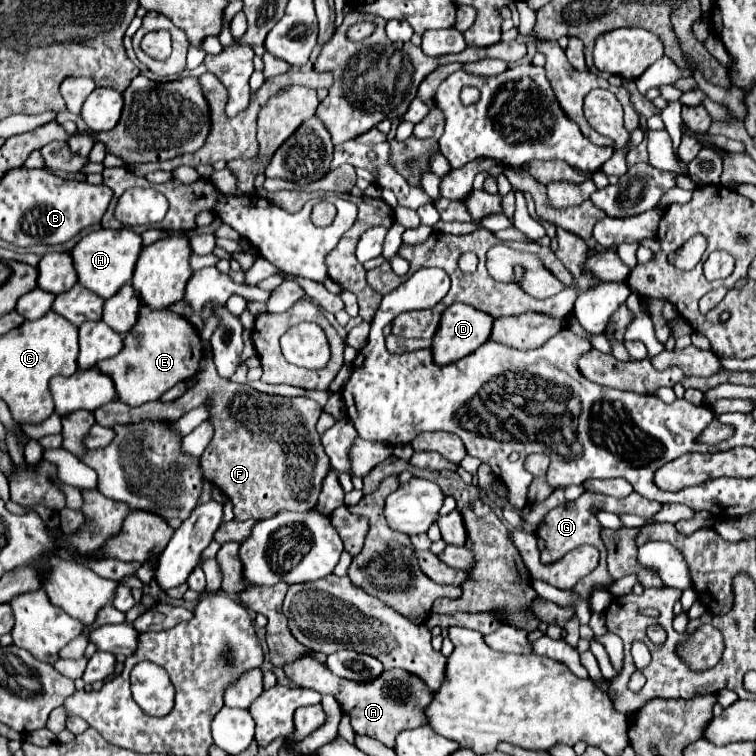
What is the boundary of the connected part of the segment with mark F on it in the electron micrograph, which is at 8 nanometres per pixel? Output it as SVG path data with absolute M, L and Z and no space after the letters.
M201 339L207 355L197 373L197 385L187 389L179 399L163 403L151 401L139 407L111 401L95 411L103 427L131 425L139 421L175 421L187 411L209 403L209 421L213 423L213 441L201 455L201 469L207 481L227 495L233 503L237 521L269 519L279 511L309 511L321 491L321 481L331 463L315 429L321 407L309 397L277 397L259 393L249 385L239 385L217 375L209 355L209 341Z

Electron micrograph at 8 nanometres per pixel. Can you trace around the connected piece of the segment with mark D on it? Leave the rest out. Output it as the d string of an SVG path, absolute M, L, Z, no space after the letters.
M455 303L447 307L431 345L435 363L455 363L459 361L459 357L473 353L489 339L491 327L493 319L483 311L475 311L465 303Z

